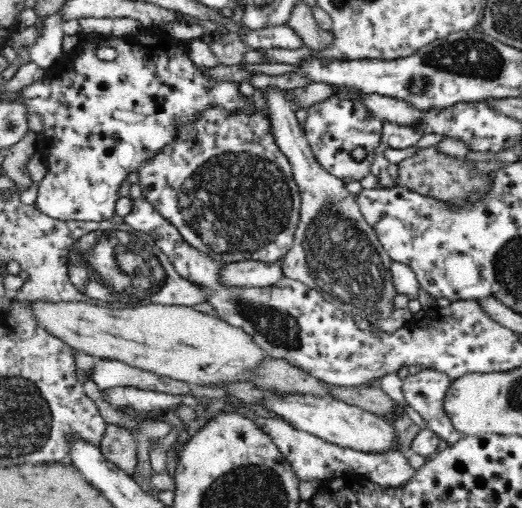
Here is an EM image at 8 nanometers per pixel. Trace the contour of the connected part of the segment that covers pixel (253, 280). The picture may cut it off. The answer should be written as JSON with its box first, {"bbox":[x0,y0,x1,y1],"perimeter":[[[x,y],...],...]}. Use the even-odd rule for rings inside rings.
{"bbox":[222,257,284,286],"perimeter":[[[279,257],[275,261],[257,261],[247,259],[243,261],[231,262],[222,277],[233,285],[261,286],[277,284],[279,278],[284,276],[284,257]]]}

